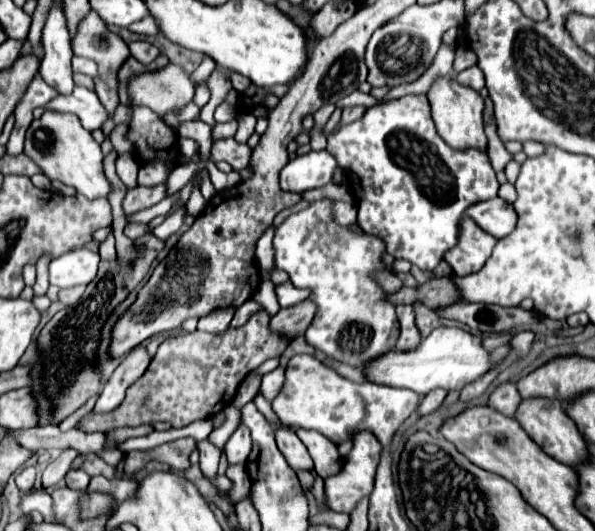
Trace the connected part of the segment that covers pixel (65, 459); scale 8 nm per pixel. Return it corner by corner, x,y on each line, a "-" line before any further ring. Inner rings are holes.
63,449
63,453
61,453
55,461
51,461
51,463
47,465
47,469
43,471
43,485
51,489
55,483
63,481
65,473
69,471
71,461
73,461
77,455
79,455
79,453
77,453
75,449

